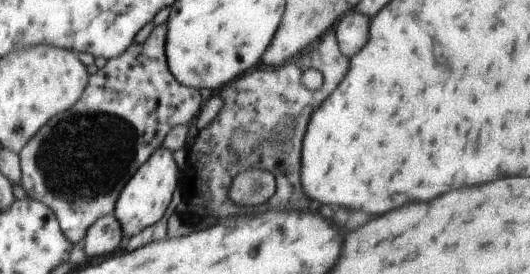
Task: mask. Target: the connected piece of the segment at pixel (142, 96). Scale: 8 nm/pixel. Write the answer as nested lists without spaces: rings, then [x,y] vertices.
[[[167,23],[155,26],[150,36],[146,38],[144,43],[134,43],[132,46],[128,47],[128,50],[118,56],[118,58],[113,58],[107,60],[106,66],[99,68],[94,75],[89,75],[89,81],[82,92],[82,96],[78,99],[78,102],[71,109],[66,112],[60,113],[56,117],[52,117],[34,137],[31,138],[30,144],[26,148],[19,152],[19,159],[21,162],[21,174],[22,182],[21,186],[28,194],[28,198],[32,200],[37,200],[46,204],[46,206],[51,207],[55,214],[59,218],[59,225],[64,233],[64,236],[73,244],[78,245],[86,236],[88,228],[92,226],[100,217],[108,216],[114,212],[116,201],[118,200],[120,192],[124,186],[128,184],[128,181],[136,174],[136,171],[152,156],[152,153],[160,147],[164,142],[164,138],[172,128],[180,125],[188,125],[188,122],[199,114],[204,102],[200,96],[200,91],[194,88],[188,88],[188,86],[182,86],[170,69],[168,68],[167,58],[165,54],[165,44],[166,44],[166,26]]]

